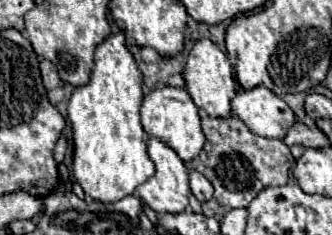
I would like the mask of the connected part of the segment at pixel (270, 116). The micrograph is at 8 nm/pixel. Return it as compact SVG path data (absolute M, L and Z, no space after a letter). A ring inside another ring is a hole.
M266 87L238 91L230 105L232 113L260 137L282 139L288 127L296 123L294 111Z

